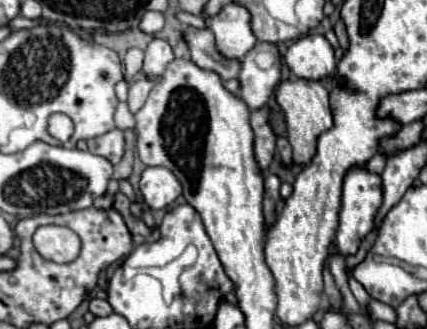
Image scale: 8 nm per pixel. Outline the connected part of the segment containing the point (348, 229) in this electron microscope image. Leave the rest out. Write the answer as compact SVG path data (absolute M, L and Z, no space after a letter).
M352 168L344 178L342 206L340 206L340 226L336 232L338 254L344 258L356 254L364 236L374 228L374 216L382 206L382 180L378 174L370 174L366 168Z

